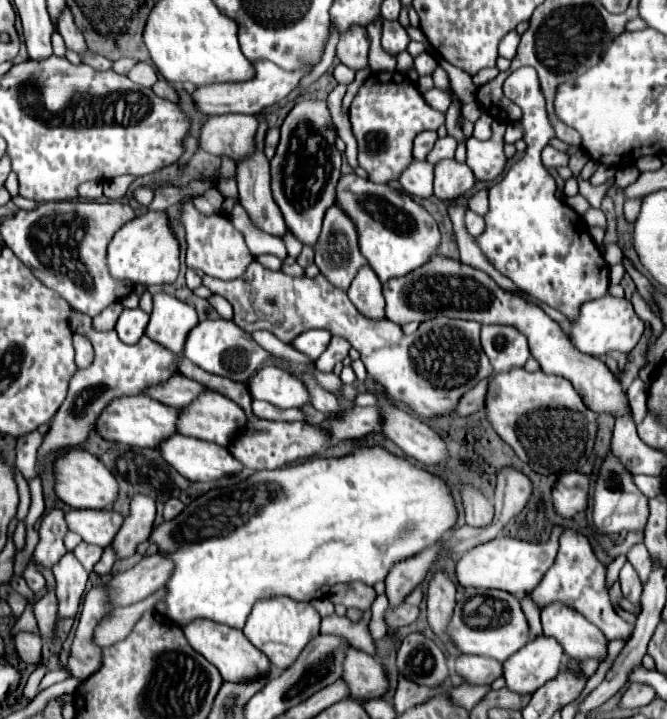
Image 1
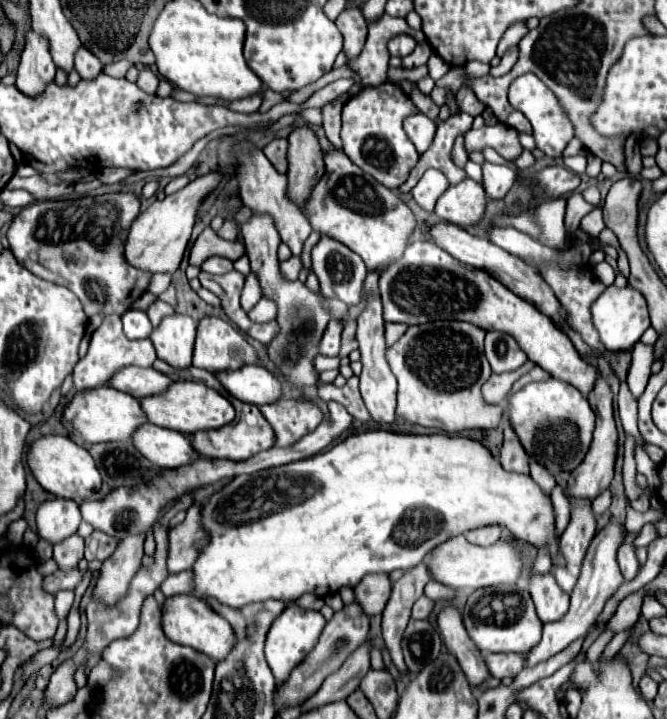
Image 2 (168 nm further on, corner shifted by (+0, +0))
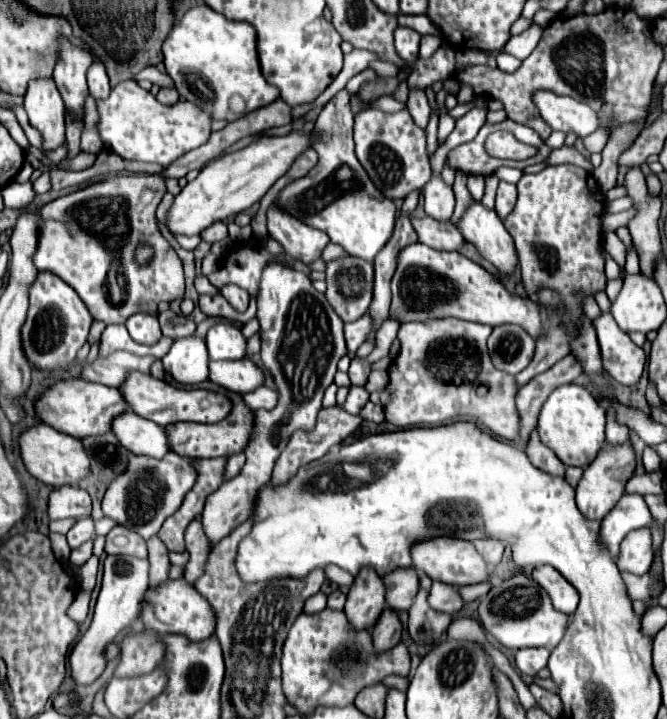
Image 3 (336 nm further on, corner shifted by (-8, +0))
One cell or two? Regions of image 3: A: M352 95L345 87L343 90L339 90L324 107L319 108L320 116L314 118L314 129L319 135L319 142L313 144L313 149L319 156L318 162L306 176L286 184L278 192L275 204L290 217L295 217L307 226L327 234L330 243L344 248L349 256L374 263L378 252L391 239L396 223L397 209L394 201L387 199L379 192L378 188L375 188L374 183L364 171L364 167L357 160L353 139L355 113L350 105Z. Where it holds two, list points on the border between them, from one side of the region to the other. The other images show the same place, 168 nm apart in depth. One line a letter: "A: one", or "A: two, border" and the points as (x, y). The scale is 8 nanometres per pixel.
A: one

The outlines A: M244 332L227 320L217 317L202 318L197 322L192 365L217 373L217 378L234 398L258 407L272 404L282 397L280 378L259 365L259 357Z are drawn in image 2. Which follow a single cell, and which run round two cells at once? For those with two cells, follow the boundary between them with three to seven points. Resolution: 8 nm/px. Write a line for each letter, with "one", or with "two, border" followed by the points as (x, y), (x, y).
A: two, border (258, 365), (249, 364), (236, 370), (225, 370), (217, 373)

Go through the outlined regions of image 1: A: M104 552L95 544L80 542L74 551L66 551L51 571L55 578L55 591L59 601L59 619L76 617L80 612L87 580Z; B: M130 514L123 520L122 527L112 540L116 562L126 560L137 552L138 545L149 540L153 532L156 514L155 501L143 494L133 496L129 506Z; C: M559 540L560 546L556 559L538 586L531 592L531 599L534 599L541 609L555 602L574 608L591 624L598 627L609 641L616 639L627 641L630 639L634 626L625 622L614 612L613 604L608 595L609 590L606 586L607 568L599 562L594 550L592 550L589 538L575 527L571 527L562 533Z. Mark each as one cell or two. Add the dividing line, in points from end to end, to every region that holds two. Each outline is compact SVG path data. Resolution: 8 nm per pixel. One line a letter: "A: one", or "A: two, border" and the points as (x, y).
A: two, border (73, 551), (77, 560), (90, 575)
B: one
C: one

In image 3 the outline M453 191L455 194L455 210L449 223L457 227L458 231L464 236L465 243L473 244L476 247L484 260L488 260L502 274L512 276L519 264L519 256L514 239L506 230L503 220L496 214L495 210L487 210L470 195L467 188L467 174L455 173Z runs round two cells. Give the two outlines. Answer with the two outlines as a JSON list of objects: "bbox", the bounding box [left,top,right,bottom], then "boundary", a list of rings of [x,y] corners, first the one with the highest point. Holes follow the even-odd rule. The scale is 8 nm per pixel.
[{"bbox":[449,173,475,227],"boundary":[[[455,173],[453,191],[455,194],[455,210],[452,213],[452,217],[450,217],[449,223],[458,227],[460,219],[462,219],[466,210],[468,210],[475,201],[475,198],[470,195],[470,191],[468,191],[467,188],[467,174]]]},{"bbox":[457,201,519,276],"boundary":[[[479,201],[466,210],[457,227],[465,243],[473,244],[484,260],[506,276],[512,276],[519,256],[512,235],[495,210],[487,210]]]}]

